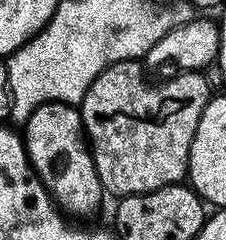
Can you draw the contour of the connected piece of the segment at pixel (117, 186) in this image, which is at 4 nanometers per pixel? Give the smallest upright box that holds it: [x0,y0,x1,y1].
[79,61,209,198]

